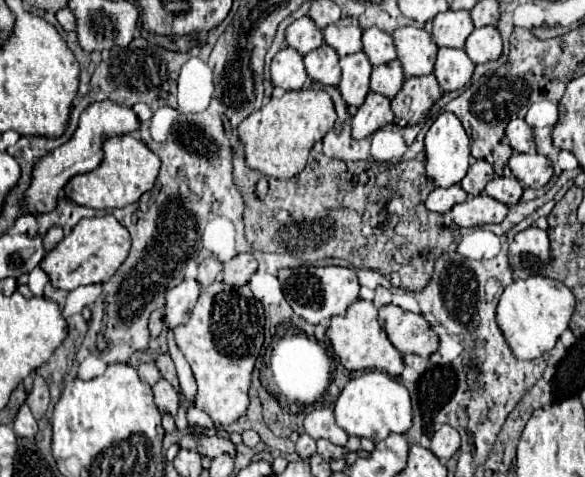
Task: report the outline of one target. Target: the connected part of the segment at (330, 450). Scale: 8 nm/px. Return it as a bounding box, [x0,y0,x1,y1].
[317,440,343,460]

